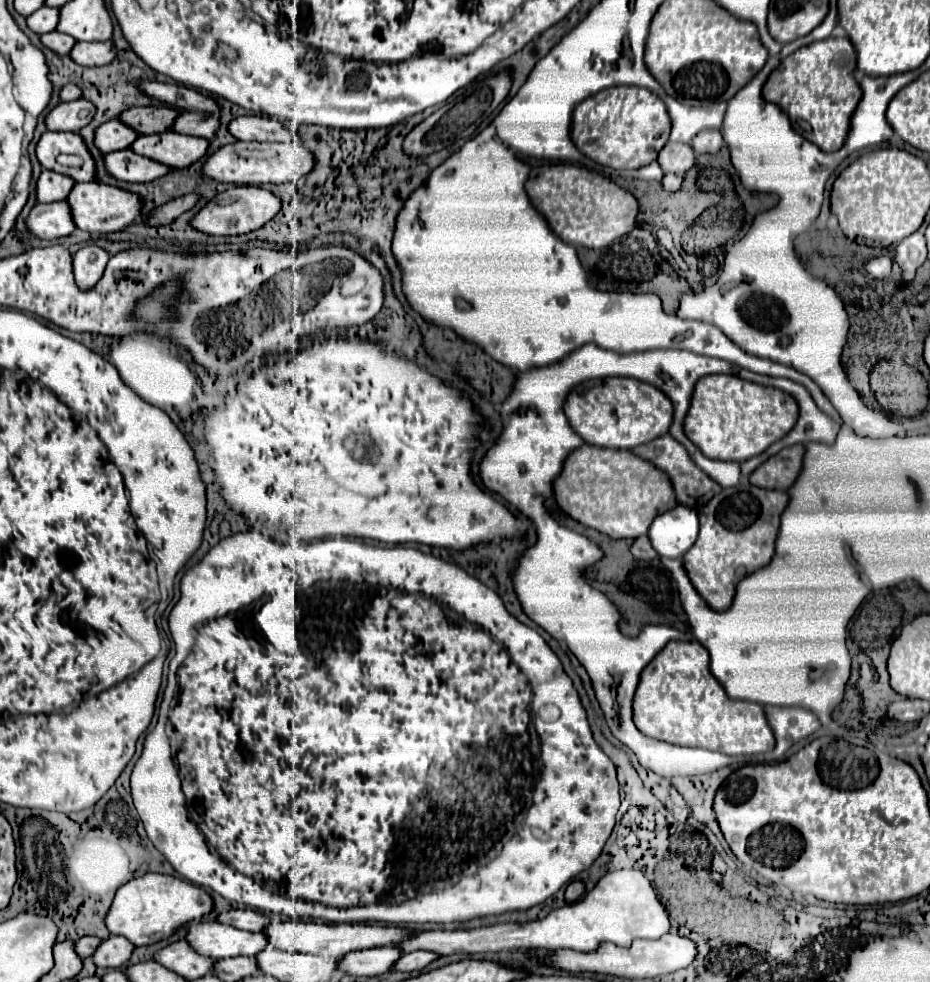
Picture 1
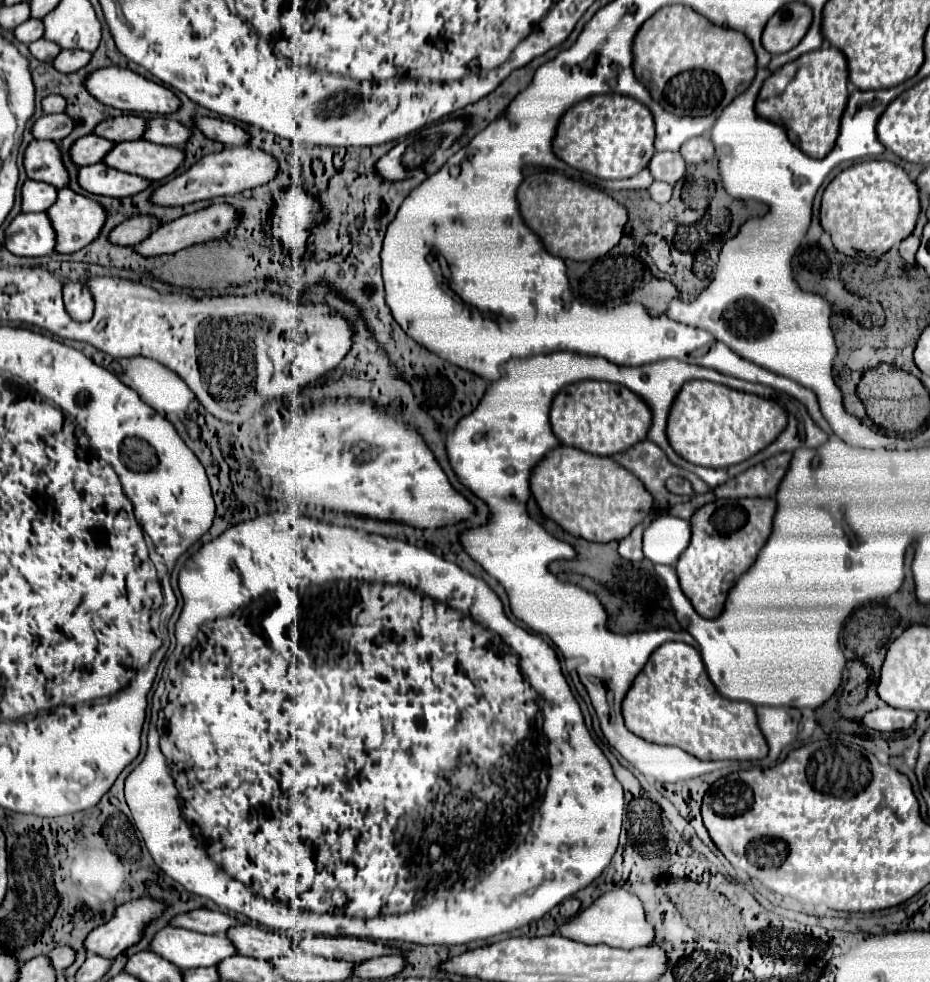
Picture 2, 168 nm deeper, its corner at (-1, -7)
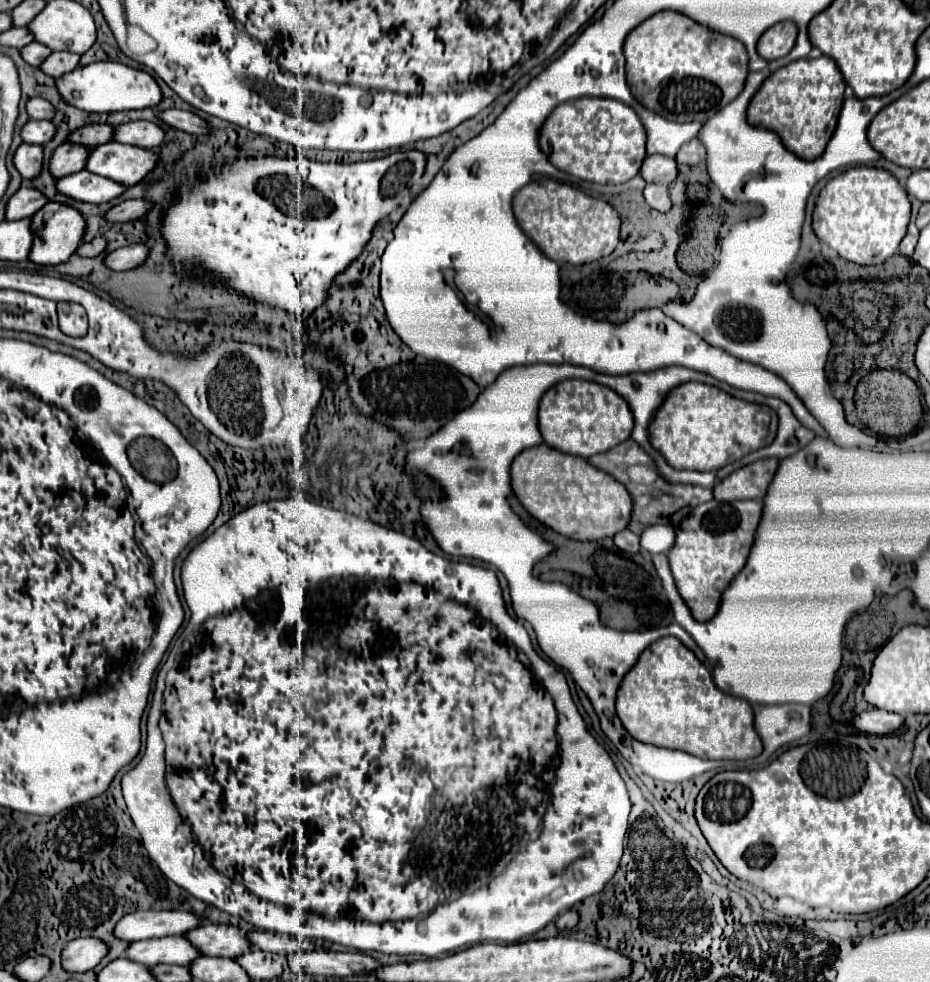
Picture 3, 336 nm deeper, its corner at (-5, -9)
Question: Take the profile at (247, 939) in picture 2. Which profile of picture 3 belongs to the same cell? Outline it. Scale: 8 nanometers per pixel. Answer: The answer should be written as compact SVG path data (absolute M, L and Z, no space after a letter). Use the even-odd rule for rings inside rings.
M199 925L187 931L183 937L199 951L199 955L209 957L229 957L235 959L251 945L243 937L245 933L233 925Z

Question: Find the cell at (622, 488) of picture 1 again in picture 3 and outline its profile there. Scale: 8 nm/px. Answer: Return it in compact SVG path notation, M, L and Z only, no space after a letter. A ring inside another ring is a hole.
M545 443L529 447L513 459L511 489L535 519L577 541L613 537L627 527L631 517L631 495L623 485L589 465L583 457L561 453Z

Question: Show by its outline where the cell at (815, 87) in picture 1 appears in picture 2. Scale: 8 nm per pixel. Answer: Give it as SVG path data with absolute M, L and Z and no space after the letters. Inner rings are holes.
M835 47L815 49L777 69L763 83L755 109L763 119L781 125L787 131L791 143L797 145L805 155L823 159L831 153L839 137L841 115L849 101L847 81L847 57Z

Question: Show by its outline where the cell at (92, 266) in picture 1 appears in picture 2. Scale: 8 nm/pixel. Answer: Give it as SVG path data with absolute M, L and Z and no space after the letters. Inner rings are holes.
M81 279L67 281L67 283L65 283L63 301L65 301L67 313L69 313L75 321L89 321L89 319L93 317L95 301L93 301L93 297L91 297L91 291L87 289L87 285L83 285Z

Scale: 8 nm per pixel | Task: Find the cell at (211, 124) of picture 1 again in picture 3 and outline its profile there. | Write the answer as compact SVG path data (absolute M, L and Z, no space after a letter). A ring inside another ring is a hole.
M133 121L133 123L121 123L115 127L115 139L119 143L153 149L161 147L165 141L165 133L159 125L151 121Z

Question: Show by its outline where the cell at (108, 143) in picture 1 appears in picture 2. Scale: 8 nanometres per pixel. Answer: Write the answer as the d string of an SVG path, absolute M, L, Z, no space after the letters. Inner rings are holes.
M87 135L75 141L75 145L71 147L71 159L83 167L83 165L95 165L99 163L113 147L115 143L103 141L103 137L95 137L95 135Z

